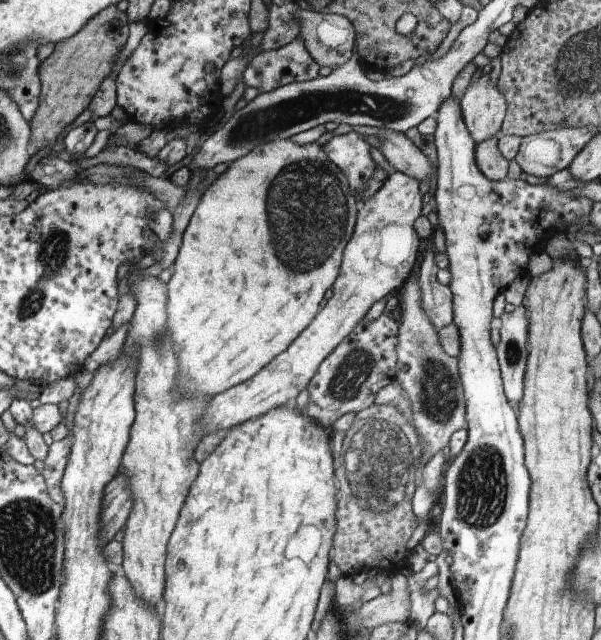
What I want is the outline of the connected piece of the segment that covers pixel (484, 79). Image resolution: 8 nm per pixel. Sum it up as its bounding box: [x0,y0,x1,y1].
[459,75,507,144]

